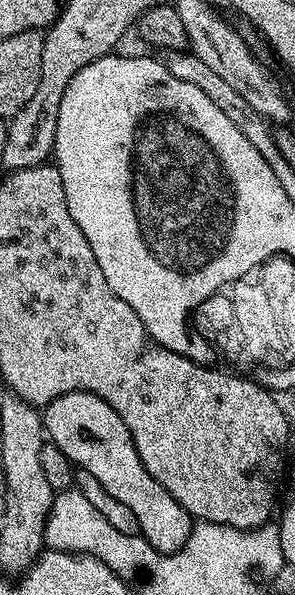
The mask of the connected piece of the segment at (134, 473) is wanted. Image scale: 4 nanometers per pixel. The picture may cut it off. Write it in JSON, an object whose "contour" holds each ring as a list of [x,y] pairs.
{"contour":[[[72,391],[55,397],[43,408],[43,426],[48,438],[72,461],[74,468],[92,473],[95,481],[111,493],[114,504],[122,503],[139,517],[139,529],[161,555],[174,555],[191,537],[193,516],[159,485],[156,474],[147,468],[146,460],[139,457],[135,441],[123,425],[123,417],[103,397],[90,391]]]}

